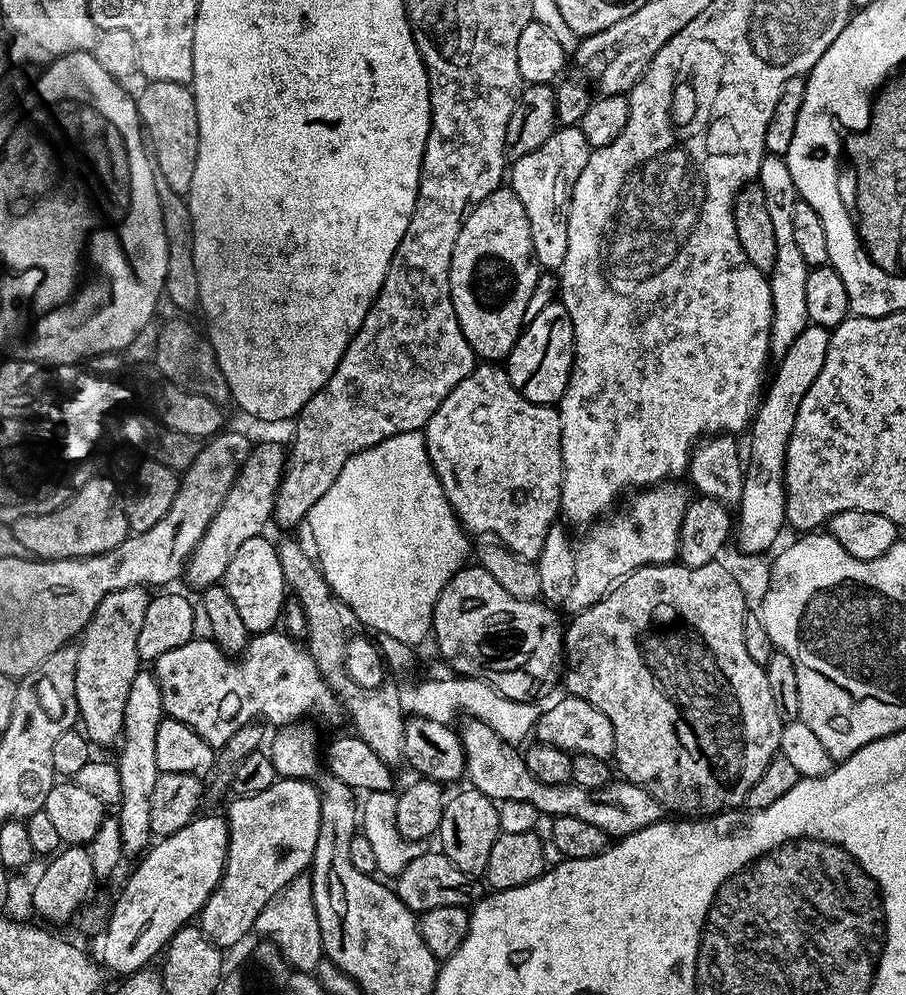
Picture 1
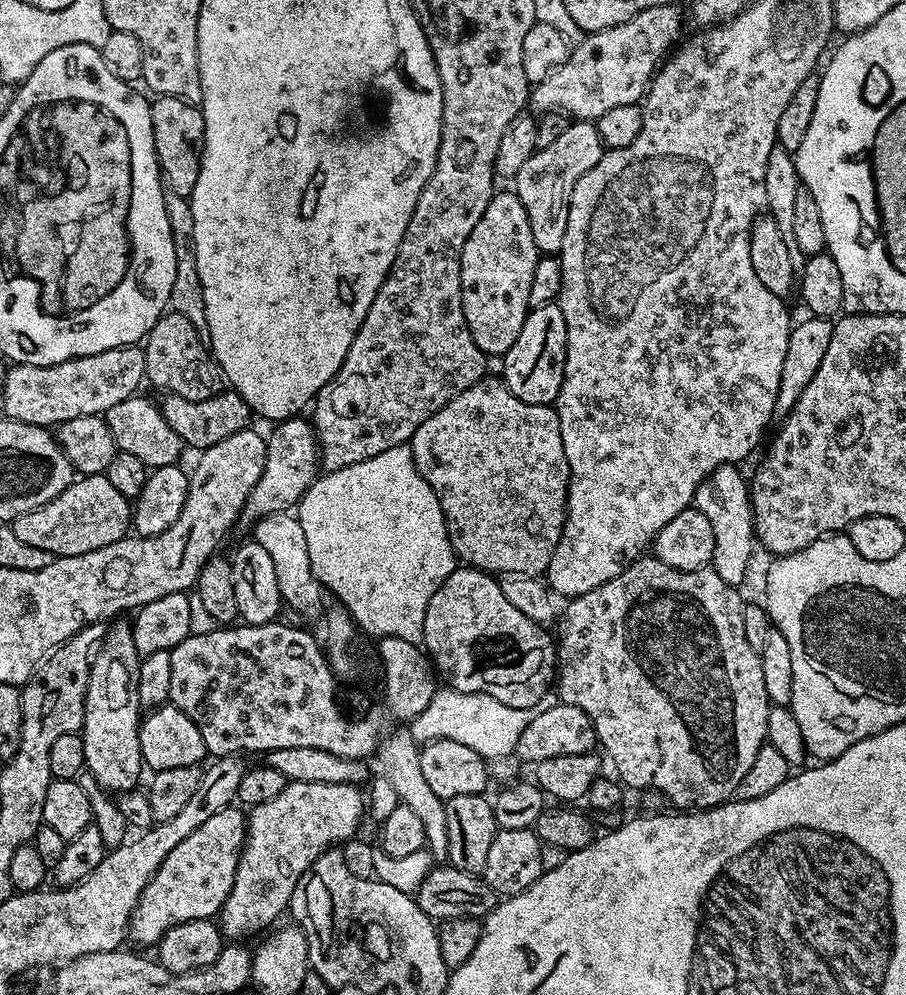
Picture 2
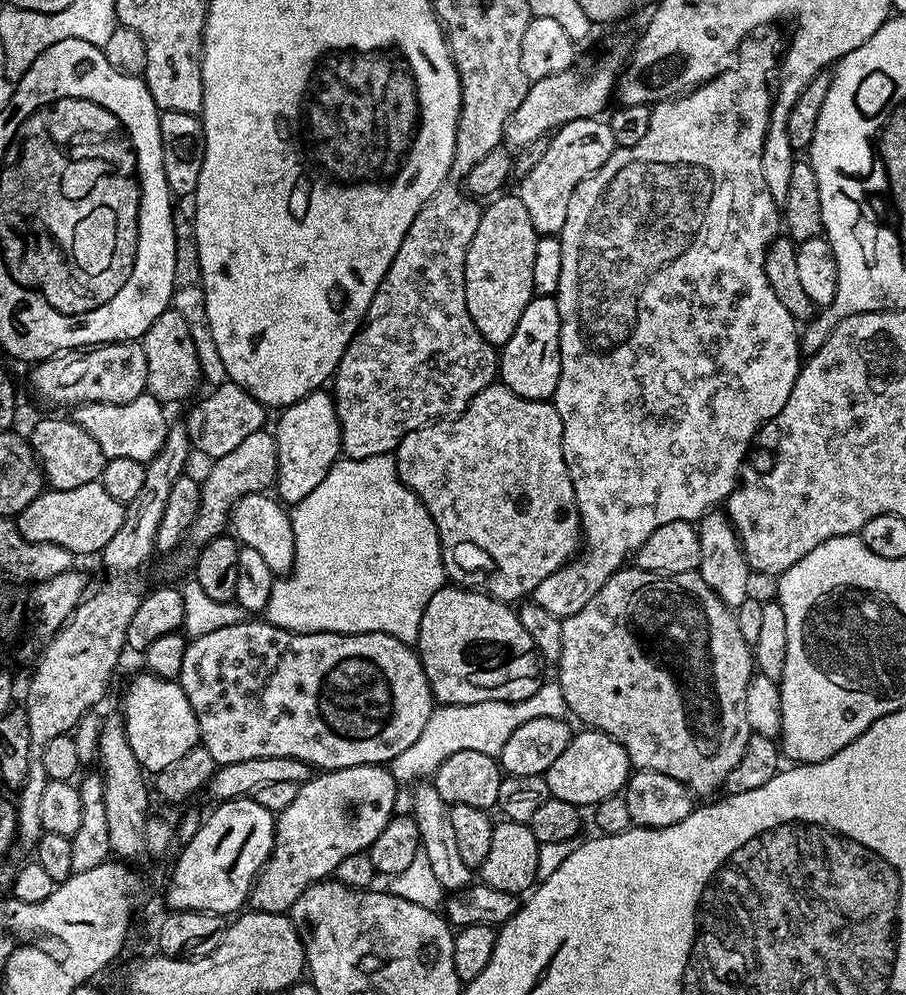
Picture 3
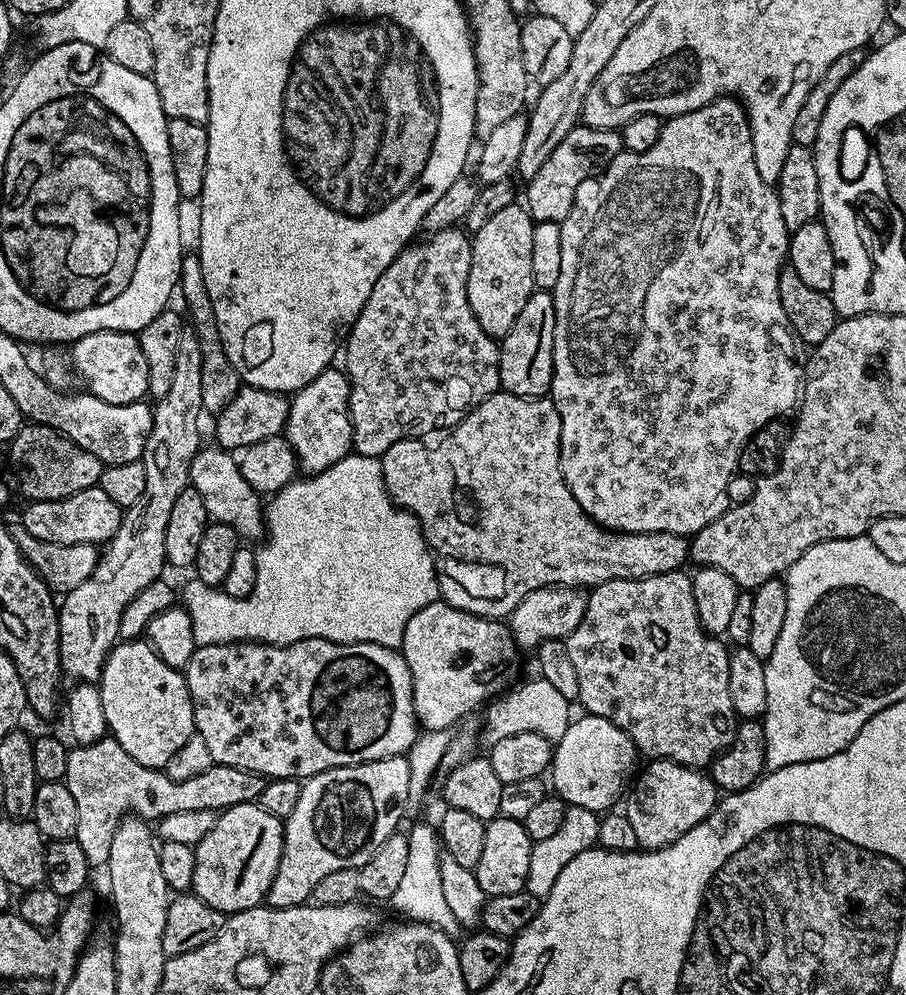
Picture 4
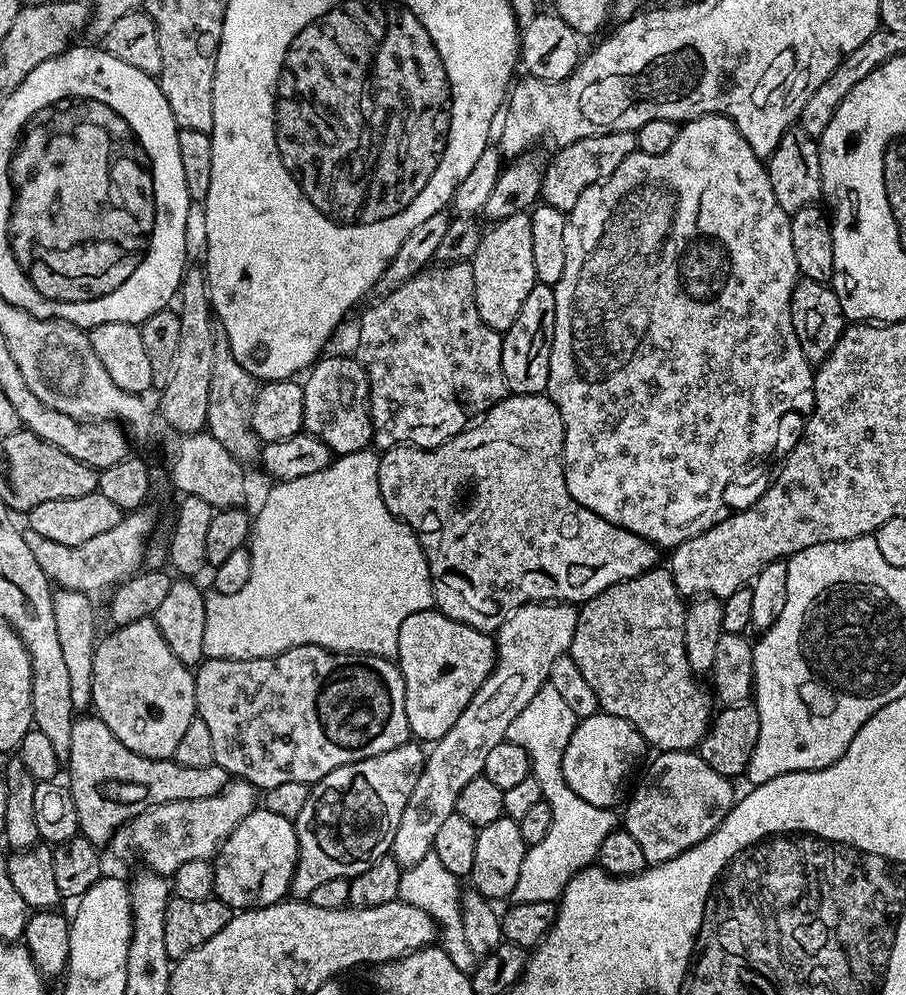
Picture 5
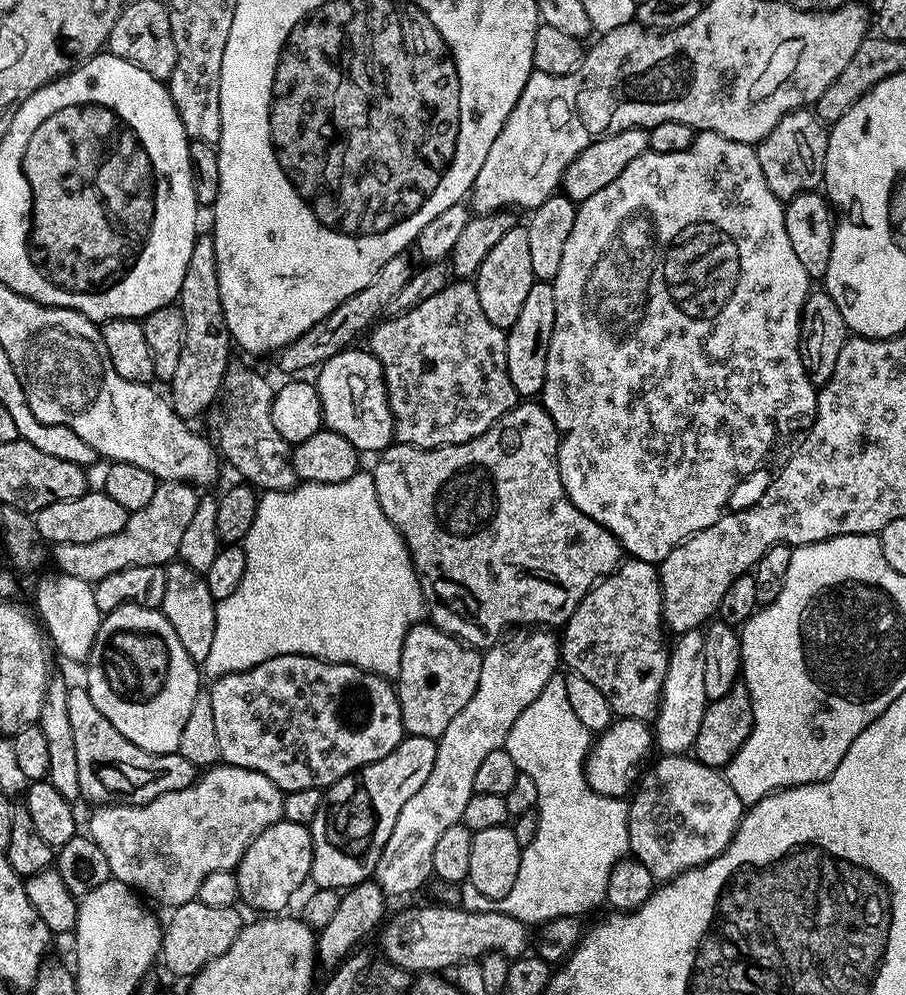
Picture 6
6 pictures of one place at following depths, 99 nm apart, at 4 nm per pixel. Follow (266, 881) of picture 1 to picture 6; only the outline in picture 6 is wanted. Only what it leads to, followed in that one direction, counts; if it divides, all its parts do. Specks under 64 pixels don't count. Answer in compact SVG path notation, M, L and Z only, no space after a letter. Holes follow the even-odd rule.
M405 735L386 758L365 764L351 776L334 782L323 793L318 814L314 814L312 833L311 883L316 888L347 890L361 884L376 871L380 851L398 822L398 814L430 778L437 741L430 736Z

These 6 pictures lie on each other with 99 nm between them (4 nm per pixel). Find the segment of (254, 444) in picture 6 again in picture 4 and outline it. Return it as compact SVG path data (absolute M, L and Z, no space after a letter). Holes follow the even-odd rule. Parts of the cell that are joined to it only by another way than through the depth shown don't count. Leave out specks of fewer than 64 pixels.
M185 255L181 259L178 292L179 295L184 295L184 304L188 307L186 316L190 321L191 331L195 332L198 338L198 346L202 349L202 406L205 413L215 414L222 411L238 394L242 381L238 370L230 366L226 350L222 350L222 338L218 334L218 318L214 318L214 305L210 303L210 293L206 290L206 278L202 278L199 255Z

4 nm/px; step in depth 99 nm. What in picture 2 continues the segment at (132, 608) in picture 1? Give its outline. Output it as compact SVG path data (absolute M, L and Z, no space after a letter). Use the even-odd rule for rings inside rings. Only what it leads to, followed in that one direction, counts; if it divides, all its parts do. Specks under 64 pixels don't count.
M124 618L112 623L107 625L104 638L88 666L82 735L87 771L92 771L103 791L119 794L133 791L139 785L136 783L140 780L140 768L145 767L140 753L142 709L138 698L138 670L142 658L134 646L131 623Z

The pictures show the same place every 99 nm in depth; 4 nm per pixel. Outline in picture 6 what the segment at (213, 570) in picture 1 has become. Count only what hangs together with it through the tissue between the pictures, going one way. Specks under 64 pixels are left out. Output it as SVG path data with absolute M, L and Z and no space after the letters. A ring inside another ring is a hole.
M349 346L334 354L334 358L319 365L315 373L314 383L322 404L323 427L334 434L342 434L342 438L346 438L346 442L353 444L361 454L379 454L393 443L396 434L384 385L384 367L372 351L356 347Z

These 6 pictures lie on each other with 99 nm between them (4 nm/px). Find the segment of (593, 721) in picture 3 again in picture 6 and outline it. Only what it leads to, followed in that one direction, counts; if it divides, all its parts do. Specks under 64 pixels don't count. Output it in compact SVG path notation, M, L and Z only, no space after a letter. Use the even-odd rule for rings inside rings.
M628 558L620 563L609 576L605 576L604 579L592 587L582 598L582 602L578 602L574 614L570 614L570 618L562 625L562 635L559 637L560 655L563 663L565 665L569 664L572 667L569 669L575 675L586 678L586 682L590 682L590 686L594 686L598 690L602 690L602 694L606 694L606 702L610 702L613 713L617 717L628 717L630 719L640 719L648 722L655 717L656 711L660 709L660 695L662 694L664 679L666 678L669 649L666 647L666 644L664 648L664 636L666 637L666 629L664 627L664 615L662 614L662 590L660 589L660 573L657 565L646 562L645 560Z

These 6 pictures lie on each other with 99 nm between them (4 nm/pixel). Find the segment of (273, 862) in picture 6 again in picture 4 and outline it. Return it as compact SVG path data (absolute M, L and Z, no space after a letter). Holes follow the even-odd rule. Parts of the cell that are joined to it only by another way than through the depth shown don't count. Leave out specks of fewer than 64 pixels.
M259 803L239 804L223 809L216 817L216 825L194 847L196 861L191 887L194 895L202 898L202 902L214 906L214 910L225 914L245 912L265 903L274 882L274 874L278 870L280 855L284 853L284 826L281 820L274 818L274 814L266 814L266 810L262 810Z

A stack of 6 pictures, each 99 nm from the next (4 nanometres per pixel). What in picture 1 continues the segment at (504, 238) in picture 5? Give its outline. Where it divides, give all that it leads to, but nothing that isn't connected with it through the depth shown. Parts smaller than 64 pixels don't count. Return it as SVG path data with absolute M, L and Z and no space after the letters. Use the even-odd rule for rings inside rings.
M498 187L472 205L450 258L450 294L458 326L481 361L500 362L512 352L524 331L526 305L541 271L530 238L530 218L511 187Z

